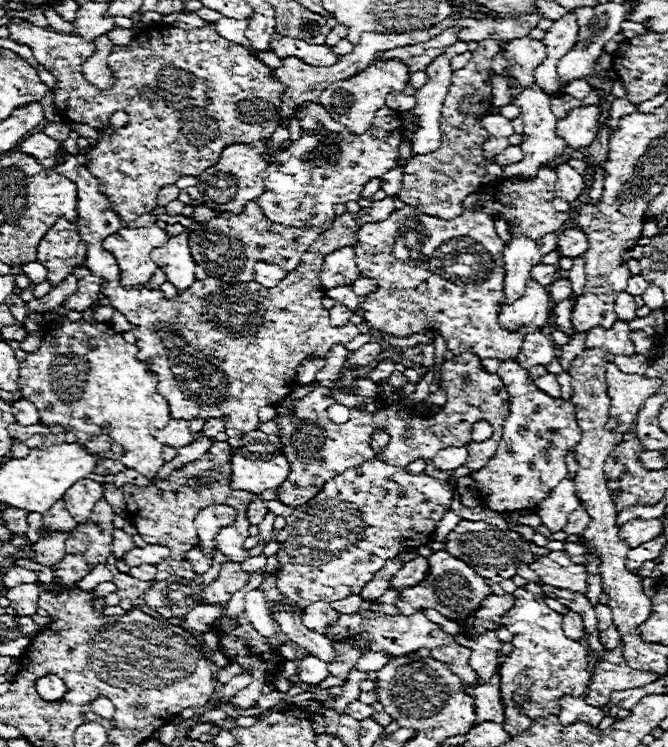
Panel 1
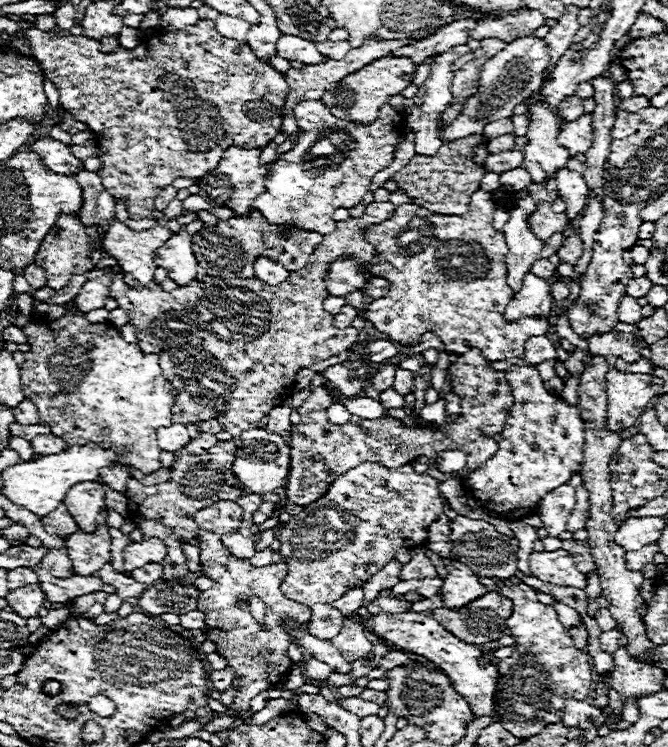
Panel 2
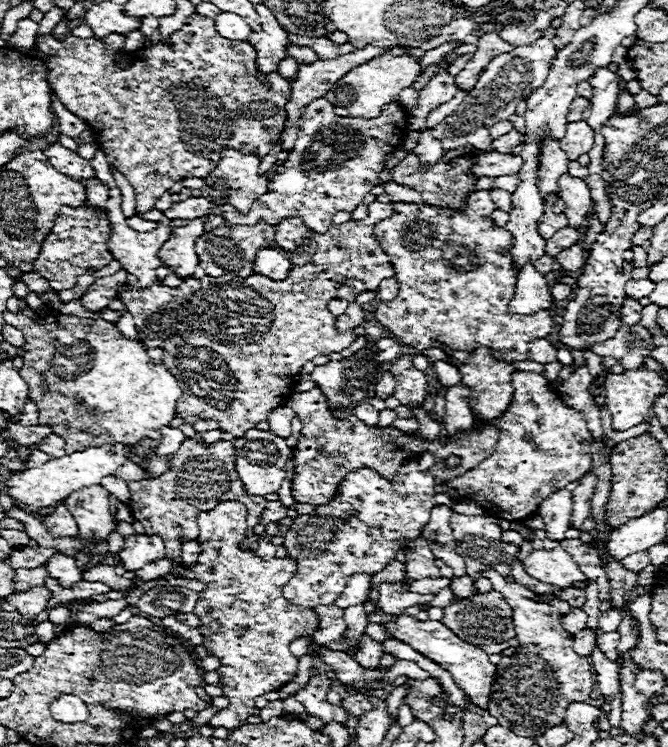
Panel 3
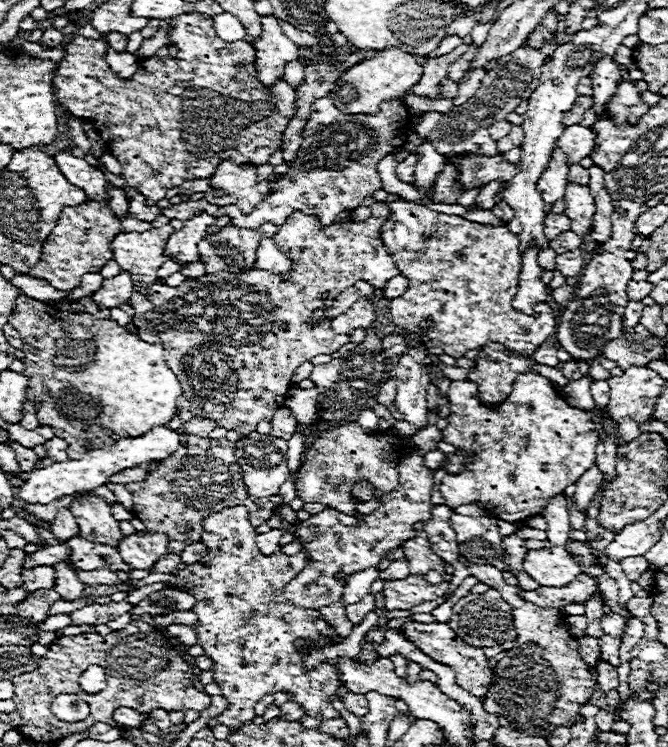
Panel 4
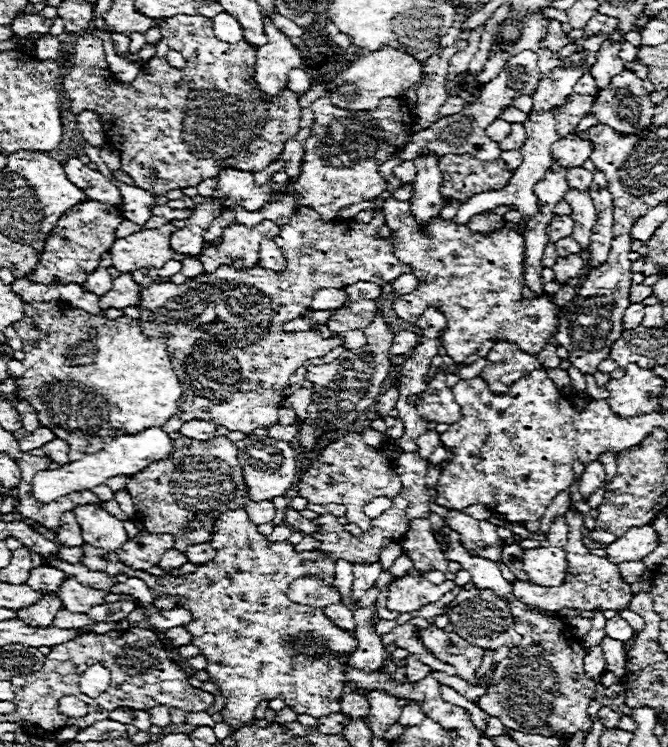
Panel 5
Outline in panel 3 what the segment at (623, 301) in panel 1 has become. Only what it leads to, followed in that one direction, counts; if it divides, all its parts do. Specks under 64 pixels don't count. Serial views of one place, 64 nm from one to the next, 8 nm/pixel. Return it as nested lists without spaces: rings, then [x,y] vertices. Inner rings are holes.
[[[628,298],[628,300],[624,302],[624,308],[620,310],[620,320],[622,320],[622,324],[624,324],[624,326],[634,326],[634,324],[638,324],[638,322],[640,322],[640,310],[642,310],[640,302]]]

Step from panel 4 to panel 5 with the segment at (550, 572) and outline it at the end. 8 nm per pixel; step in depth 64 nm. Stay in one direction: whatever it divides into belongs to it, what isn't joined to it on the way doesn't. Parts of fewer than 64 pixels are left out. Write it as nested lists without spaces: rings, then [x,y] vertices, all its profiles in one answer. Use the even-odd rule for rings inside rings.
[[[554,546],[526,550],[522,564],[528,578],[540,586],[558,586],[564,582],[568,572],[564,548]]]

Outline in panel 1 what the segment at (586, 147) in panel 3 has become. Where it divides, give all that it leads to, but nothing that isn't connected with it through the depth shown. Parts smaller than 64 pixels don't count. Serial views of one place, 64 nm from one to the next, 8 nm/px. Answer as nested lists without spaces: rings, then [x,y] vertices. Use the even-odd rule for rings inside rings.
[[[582,106],[572,110],[566,118],[558,120],[558,136],[572,150],[588,148],[596,138],[598,116],[600,116],[598,106]]]

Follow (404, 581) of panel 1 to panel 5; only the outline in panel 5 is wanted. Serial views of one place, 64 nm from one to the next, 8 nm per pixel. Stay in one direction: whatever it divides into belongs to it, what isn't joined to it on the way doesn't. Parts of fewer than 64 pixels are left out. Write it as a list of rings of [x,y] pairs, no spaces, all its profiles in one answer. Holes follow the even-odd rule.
[[[412,520],[410,528],[408,528],[408,536],[404,536],[404,540],[402,540],[402,548],[412,558],[414,568],[438,570],[444,574],[448,572],[450,560],[440,550],[440,544],[436,542],[428,520]]]

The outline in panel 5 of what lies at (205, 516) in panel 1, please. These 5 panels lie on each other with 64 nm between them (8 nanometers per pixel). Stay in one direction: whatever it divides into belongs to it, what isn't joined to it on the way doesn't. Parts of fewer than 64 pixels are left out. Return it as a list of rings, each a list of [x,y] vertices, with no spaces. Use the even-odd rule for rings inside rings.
[[[228,510],[220,514],[220,518],[214,524],[216,532],[210,540],[210,546],[216,550],[216,558],[212,562],[200,564],[200,568],[194,574],[167,578],[165,576],[152,576],[148,572],[136,572],[122,564],[116,556],[116,552],[108,552],[102,548],[94,548],[90,544],[82,544],[84,548],[84,560],[82,564],[88,570],[102,570],[108,572],[108,576],[126,574],[128,578],[140,578],[146,582],[153,597],[162,595],[176,596],[178,608],[186,608],[192,612],[194,620],[186,624],[184,628],[192,636],[192,644],[200,648],[200,652],[206,656],[208,666],[204,668],[210,676],[210,682],[220,686],[220,694],[226,698],[226,706],[222,710],[222,718],[226,724],[230,724],[234,730],[254,720],[254,710],[262,700],[274,700],[284,698],[286,706],[294,708],[298,714],[308,716],[328,716],[332,712],[340,712],[340,698],[344,694],[346,686],[346,674],[344,674],[344,658],[350,658],[352,652],[358,646],[358,640],[352,632],[344,632],[332,620],[324,614],[324,608],[314,606],[302,606],[292,602],[286,596],[288,584],[300,576],[316,576],[318,580],[324,580],[328,586],[334,582],[334,568],[336,564],[332,558],[320,554],[320,552],[298,552],[294,550],[292,542],[268,542],[256,528],[256,524],[250,522],[246,510]]]

